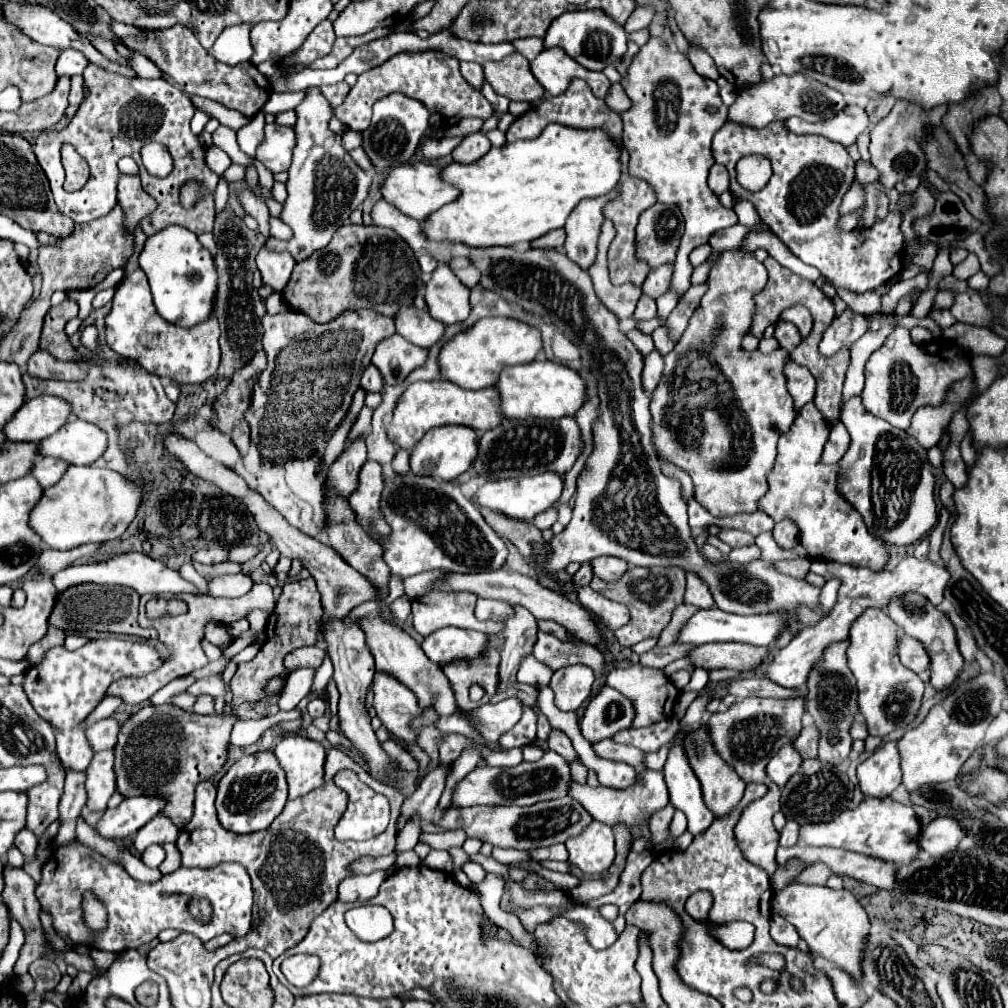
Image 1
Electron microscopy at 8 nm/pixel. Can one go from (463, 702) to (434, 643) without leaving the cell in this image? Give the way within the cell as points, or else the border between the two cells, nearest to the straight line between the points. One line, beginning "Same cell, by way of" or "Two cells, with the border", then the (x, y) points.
Two cells, with the border (442, 667), (452, 665), (456, 661), (475, 662), (486, 656), (489, 650), (488, 635)

